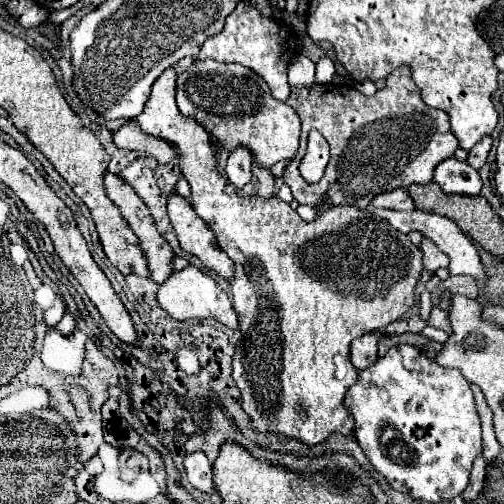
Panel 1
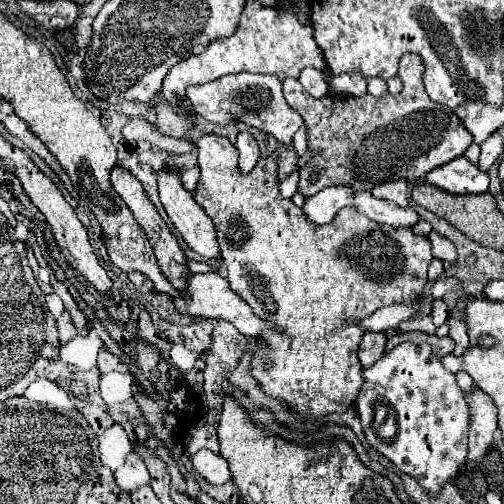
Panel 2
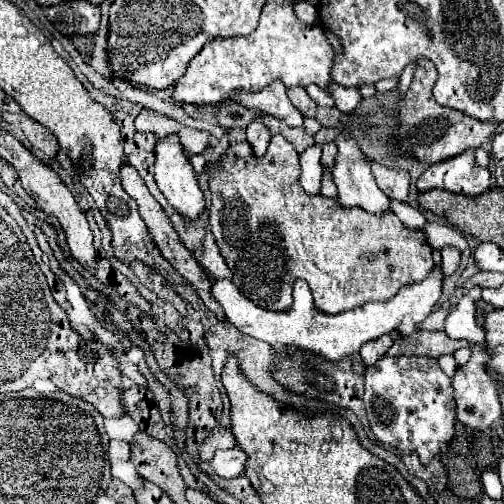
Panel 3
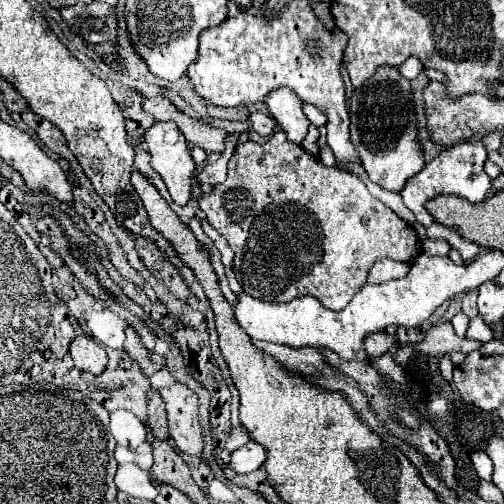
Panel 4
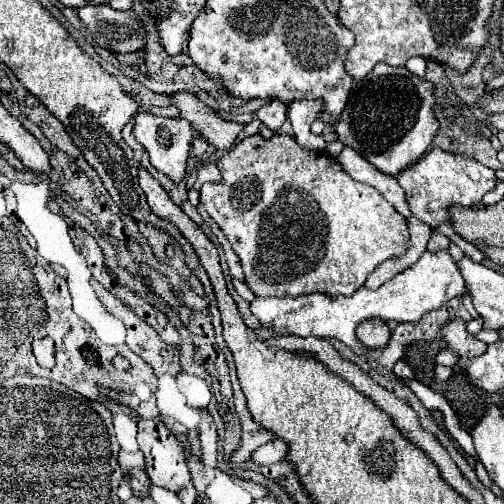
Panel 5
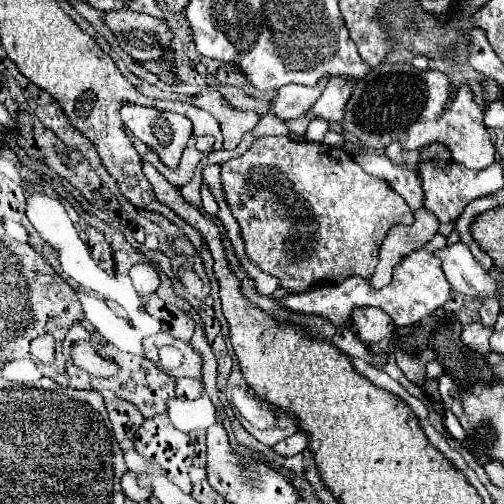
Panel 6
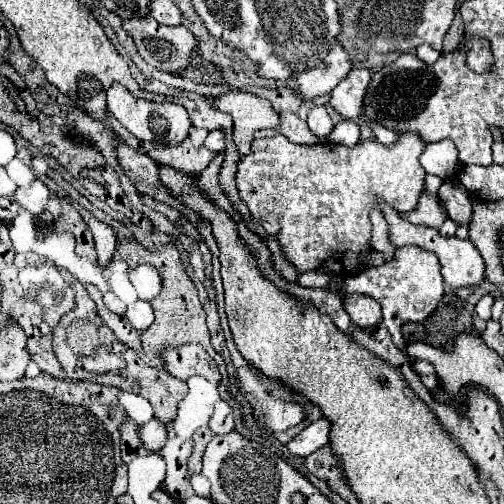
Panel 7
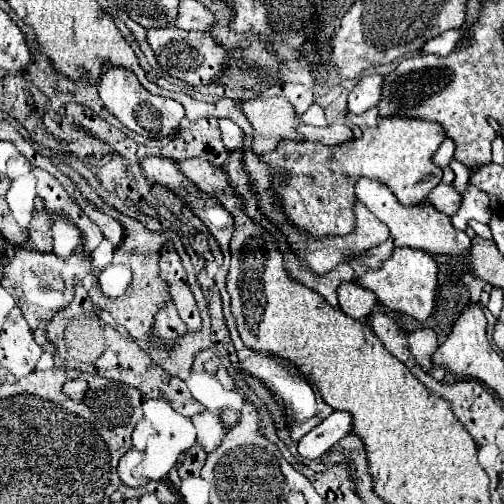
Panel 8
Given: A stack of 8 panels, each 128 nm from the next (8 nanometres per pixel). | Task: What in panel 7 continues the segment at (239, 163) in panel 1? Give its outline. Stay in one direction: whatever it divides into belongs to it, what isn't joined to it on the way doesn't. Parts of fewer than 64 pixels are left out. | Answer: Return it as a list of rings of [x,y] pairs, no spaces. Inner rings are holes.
[[[334,44],[328,56],[316,68],[308,68],[300,76],[296,76],[300,96],[304,100],[310,100],[314,96],[332,92],[332,88],[336,88],[336,84],[340,84],[340,80],[344,80],[344,76],[348,76],[350,70],[352,70],[350,52],[342,44]]]

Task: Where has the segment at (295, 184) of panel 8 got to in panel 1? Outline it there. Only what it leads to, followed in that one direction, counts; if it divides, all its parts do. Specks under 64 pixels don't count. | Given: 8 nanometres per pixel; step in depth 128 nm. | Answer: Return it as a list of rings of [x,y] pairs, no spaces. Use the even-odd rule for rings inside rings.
[[[168,68],[168,72],[164,72],[156,84],[152,86],[152,96],[148,98],[148,104],[144,106],[144,112],[138,116],[138,124],[146,134],[164,138],[172,144],[176,144],[178,152],[180,152],[180,166],[182,166],[182,174],[186,176],[186,180],[190,182],[192,188],[192,196],[190,202],[196,210],[196,214],[214,230],[216,240],[220,244],[220,248],[232,258],[234,262],[234,280],[232,284],[232,304],[236,308],[236,312],[240,314],[242,320],[242,342],[236,344],[236,354],[234,354],[234,362],[232,362],[232,376],[242,392],[242,408],[244,412],[252,418],[252,426],[258,432],[278,432],[284,436],[292,436],[302,440],[304,444],[312,446],[318,442],[324,442],[332,432],[340,432],[340,434],[352,434],[352,414],[348,412],[348,408],[344,406],[344,394],[346,390],[356,382],[358,378],[358,370],[352,366],[350,362],[350,342],[358,336],[364,336],[368,332],[376,332],[376,330],[384,330],[388,324],[400,320],[406,312],[410,312],[416,306],[416,286],[420,282],[420,274],[424,270],[424,254],[418,246],[414,246],[406,234],[396,232],[386,220],[378,218],[378,216],[370,216],[366,210],[354,208],[354,206],[334,206],[332,214],[324,212],[324,218],[316,218],[312,224],[304,222],[292,208],[290,204],[282,202],[276,196],[270,198],[262,198],[262,196],[242,196],[238,194],[238,188],[234,184],[230,184],[224,176],[220,176],[218,172],[218,156],[216,156],[216,148],[212,138],[208,136],[208,132],[202,128],[202,124],[198,124],[196,120],[190,120],[188,116],[184,116],[178,106],[176,106],[176,74],[174,68]]]

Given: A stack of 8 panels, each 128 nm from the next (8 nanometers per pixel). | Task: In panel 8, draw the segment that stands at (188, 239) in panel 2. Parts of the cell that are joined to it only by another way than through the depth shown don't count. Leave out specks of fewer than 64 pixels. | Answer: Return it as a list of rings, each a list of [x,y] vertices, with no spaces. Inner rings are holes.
[[[106,68],[102,78],[100,78],[100,86],[98,86],[98,94],[104,102],[104,106],[130,130],[134,130],[136,134],[142,134],[146,138],[162,138],[168,136],[172,130],[178,128],[182,116],[184,116],[184,108],[180,102],[164,98],[164,96],[156,96],[150,94],[136,78],[136,74],[132,74],[126,68]]]

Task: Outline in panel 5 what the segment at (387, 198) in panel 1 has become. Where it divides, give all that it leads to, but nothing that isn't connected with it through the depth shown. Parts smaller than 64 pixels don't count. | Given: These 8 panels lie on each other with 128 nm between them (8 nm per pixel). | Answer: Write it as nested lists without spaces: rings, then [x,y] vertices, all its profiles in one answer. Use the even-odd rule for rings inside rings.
[[[378,64],[368,76],[354,82],[346,108],[342,110],[340,118],[334,120],[336,124],[334,130],[344,146],[350,146],[362,156],[366,156],[366,160],[372,162],[384,174],[396,176],[402,168],[408,168],[410,164],[418,162],[420,156],[430,146],[430,142],[434,140],[434,136],[438,134],[440,122],[434,116],[434,102],[436,102],[436,96],[434,96],[432,82],[420,76],[414,76],[408,68],[394,68],[388,64]]]

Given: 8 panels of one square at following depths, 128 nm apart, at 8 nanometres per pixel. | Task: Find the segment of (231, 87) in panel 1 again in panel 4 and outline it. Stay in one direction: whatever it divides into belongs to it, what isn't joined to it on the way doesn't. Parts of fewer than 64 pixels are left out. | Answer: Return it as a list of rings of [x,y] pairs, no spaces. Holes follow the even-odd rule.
[[[278,88],[264,102],[266,102],[270,114],[276,118],[276,122],[288,134],[288,140],[292,144],[302,146],[302,142],[306,138],[306,126],[310,124],[302,110],[302,100],[292,90]]]

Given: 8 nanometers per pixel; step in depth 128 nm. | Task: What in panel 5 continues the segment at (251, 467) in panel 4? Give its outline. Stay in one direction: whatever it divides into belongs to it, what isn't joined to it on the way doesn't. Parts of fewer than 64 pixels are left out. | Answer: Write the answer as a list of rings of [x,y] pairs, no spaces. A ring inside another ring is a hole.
[[[272,440],[272,442],[268,442],[268,444],[264,444],[264,446],[260,446],[256,452],[252,452],[252,460],[256,462],[256,464],[266,464],[266,466],[270,466],[270,464],[274,464],[274,462],[280,462],[280,460],[284,460],[288,456],[288,444],[284,442],[284,440]]]

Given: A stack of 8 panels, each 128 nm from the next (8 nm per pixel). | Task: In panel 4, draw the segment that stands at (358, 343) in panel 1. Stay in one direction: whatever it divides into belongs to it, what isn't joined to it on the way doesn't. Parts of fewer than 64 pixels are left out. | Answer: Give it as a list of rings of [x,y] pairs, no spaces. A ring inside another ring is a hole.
[[[374,332],[372,336],[364,338],[364,350],[368,358],[378,358],[386,354],[394,346],[394,338],[388,332]]]

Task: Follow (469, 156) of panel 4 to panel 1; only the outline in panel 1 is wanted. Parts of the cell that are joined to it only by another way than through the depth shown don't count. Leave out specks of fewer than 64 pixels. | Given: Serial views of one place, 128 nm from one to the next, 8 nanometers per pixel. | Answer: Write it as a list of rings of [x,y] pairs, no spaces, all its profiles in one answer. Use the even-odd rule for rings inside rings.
[[[454,156],[436,166],[434,182],[448,194],[478,196],[482,190],[480,174],[470,164],[460,162]]]

